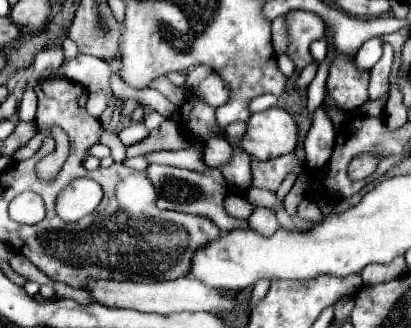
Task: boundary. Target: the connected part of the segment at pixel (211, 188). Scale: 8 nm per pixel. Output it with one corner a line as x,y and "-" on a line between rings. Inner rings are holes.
149,165
147,167
147,177
157,189
157,207
159,209
171,209
171,211
183,211
191,215
201,215
211,219
221,231
231,231
235,227
247,227
247,221
233,219
225,213
223,209
223,195
227,189
227,183
221,175
219,169
207,169
205,173
189,171
189,169
179,169
179,167
167,167
167,165

